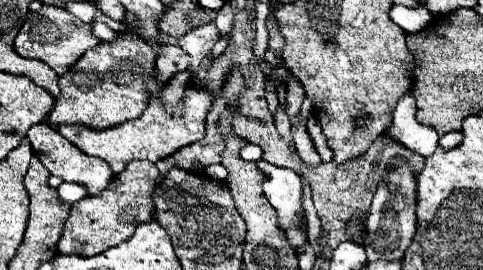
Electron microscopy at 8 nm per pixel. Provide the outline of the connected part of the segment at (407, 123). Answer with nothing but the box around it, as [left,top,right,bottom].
[387,88,439,156]

